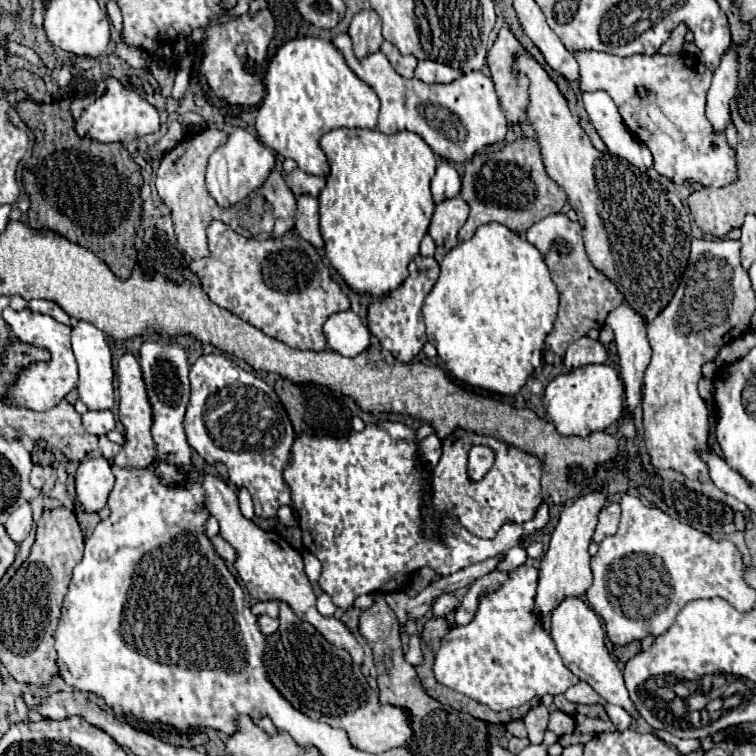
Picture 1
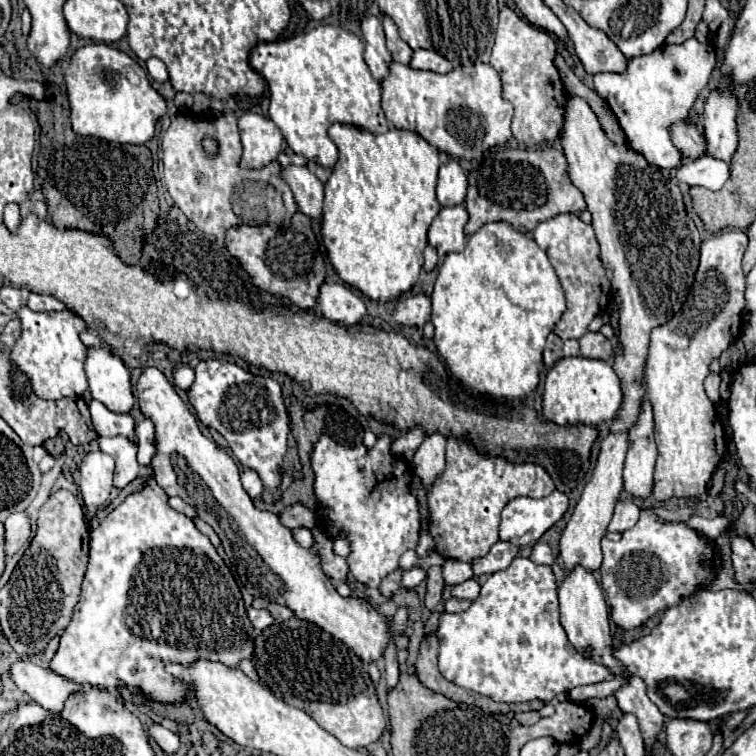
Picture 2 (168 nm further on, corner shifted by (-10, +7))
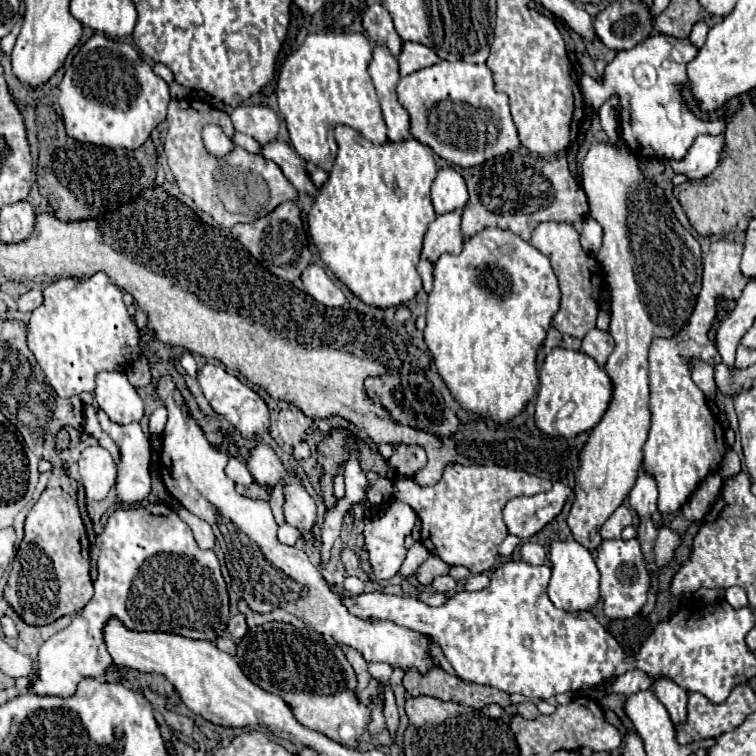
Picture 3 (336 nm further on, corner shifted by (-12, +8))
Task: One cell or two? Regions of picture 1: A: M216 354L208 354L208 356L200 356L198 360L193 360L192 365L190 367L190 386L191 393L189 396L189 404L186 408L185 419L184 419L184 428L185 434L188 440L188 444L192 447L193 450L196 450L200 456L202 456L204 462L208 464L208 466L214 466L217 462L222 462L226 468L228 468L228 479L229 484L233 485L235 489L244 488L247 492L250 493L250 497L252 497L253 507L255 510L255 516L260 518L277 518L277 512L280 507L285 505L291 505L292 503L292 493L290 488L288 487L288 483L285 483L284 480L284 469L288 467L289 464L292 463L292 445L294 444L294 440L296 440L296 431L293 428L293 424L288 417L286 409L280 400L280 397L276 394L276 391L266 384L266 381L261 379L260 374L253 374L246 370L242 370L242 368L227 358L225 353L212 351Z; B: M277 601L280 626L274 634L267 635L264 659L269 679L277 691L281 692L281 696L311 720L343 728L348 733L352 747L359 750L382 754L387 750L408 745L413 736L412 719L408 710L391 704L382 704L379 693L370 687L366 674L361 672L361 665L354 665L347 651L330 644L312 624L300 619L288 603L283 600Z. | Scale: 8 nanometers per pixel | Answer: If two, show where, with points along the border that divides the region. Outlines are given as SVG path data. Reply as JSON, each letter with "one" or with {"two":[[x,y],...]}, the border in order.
{"A":"one","B":"one"}

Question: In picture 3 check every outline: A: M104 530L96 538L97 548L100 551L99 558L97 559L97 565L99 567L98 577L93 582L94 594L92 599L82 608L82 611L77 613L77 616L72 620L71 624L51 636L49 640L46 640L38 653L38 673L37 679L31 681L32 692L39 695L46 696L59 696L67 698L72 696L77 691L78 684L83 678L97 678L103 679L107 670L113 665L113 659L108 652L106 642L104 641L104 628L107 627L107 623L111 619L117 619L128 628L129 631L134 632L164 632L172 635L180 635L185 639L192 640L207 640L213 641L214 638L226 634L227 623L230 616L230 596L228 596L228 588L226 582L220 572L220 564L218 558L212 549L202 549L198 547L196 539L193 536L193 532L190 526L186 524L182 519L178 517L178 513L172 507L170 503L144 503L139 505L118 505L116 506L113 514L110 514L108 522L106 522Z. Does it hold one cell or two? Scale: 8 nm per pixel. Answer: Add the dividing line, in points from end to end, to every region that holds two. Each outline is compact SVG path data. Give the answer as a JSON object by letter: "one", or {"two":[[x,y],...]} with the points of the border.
{"A":"one"}

